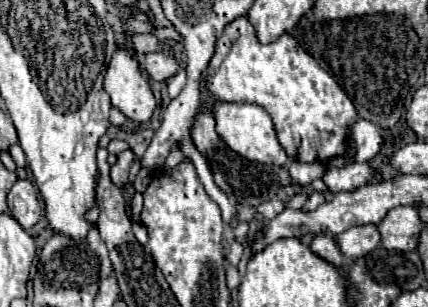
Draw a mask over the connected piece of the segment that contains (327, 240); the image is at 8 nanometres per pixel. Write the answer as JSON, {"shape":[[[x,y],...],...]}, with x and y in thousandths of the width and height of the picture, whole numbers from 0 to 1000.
{"shape":[[[752,762],[752,769],[738,769],[724,795],[724,814],[748,834],[752,847],[762,847],[766,860],[776,860],[780,873],[794,873],[799,866],[799,827],[780,788],[780,769],[766,769],[766,762]]]}

